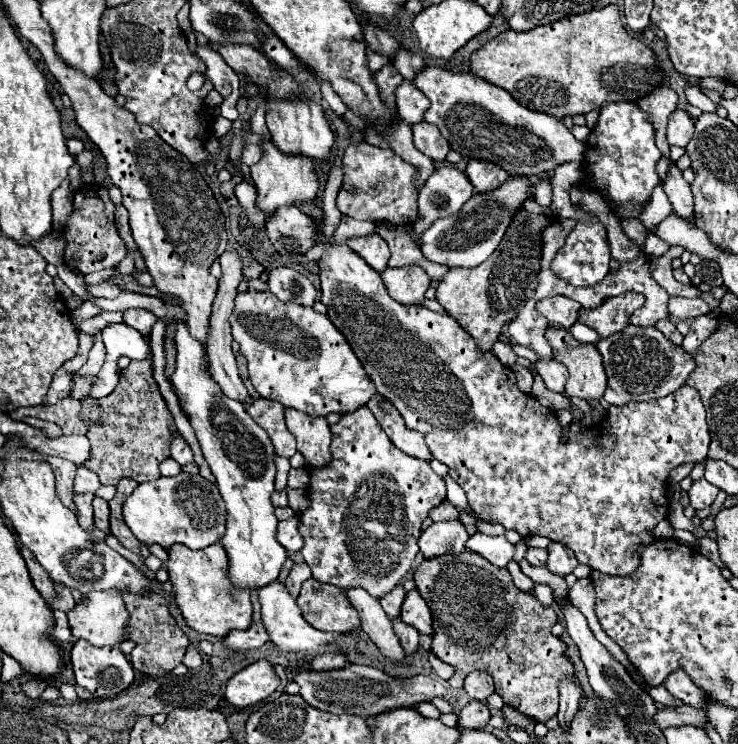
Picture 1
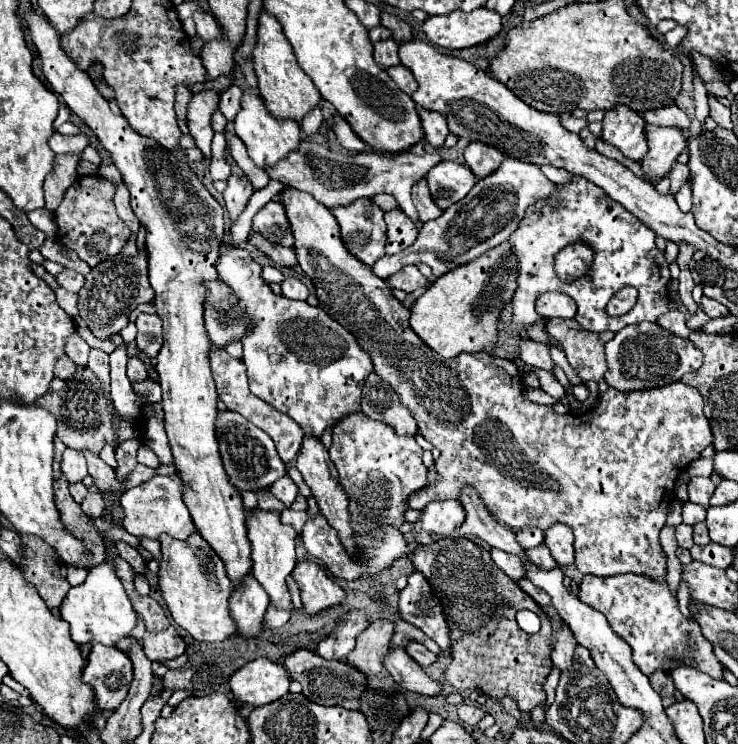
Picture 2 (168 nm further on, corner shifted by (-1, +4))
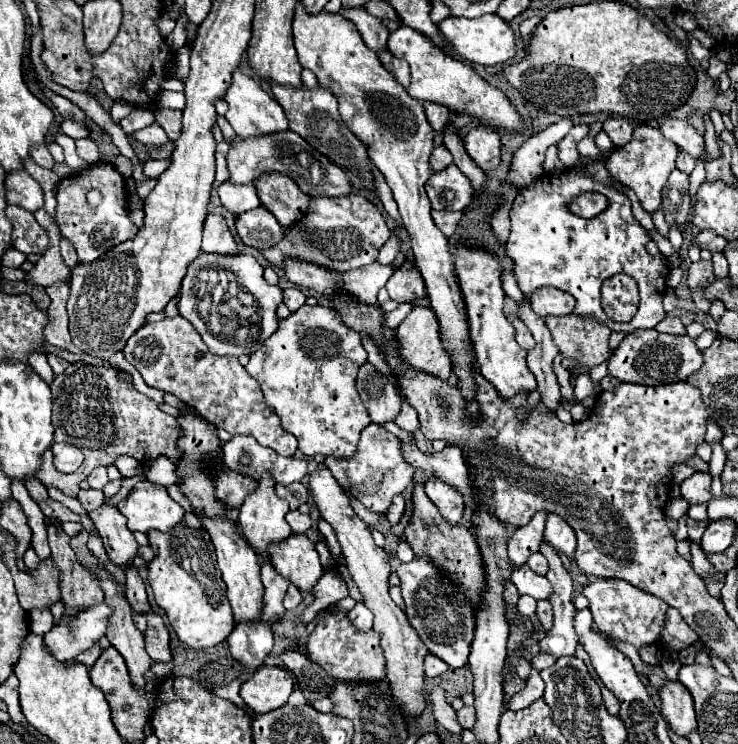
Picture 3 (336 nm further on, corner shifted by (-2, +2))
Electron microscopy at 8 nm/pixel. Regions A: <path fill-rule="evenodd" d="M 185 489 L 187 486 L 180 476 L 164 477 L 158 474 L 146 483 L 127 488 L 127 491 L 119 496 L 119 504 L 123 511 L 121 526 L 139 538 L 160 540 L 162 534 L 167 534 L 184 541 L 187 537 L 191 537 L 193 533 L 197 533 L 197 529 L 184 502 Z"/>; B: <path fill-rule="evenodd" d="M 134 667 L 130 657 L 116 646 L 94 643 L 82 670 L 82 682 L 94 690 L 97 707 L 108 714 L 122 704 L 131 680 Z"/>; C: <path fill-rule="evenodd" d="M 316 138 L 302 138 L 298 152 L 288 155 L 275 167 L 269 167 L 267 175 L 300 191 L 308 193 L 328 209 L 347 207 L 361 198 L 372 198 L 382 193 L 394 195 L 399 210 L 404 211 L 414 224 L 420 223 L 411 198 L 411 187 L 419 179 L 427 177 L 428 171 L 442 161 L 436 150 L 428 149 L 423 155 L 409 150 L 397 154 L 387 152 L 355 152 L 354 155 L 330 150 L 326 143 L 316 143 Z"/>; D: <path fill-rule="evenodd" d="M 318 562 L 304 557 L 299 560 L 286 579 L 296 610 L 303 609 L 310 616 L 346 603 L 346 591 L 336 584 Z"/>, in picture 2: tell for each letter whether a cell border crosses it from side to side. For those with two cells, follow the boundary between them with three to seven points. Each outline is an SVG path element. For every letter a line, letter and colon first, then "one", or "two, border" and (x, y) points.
A: one
B: one
C: one
D: two, border (292, 575), (300, 591), (303, 608)

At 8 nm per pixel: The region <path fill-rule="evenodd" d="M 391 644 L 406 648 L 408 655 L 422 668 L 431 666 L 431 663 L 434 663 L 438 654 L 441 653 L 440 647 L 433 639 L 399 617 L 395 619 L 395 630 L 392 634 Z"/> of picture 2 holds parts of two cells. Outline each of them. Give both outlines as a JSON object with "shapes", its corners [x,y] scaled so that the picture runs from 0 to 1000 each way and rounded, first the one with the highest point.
{"shapes":[[[[537,831],[535,847],[534,852],[531,852],[530,866],[549,871],[556,860],[566,862],[566,864],[570,864],[575,870],[581,872],[584,878],[592,880],[598,878],[598,872],[593,870],[592,864],[589,864],[587,859],[583,859],[583,856],[579,856],[572,847],[565,845],[551,835],[546,835],[545,831]]],[[[556,860],[549,871],[553,880],[556,880],[561,888],[565,888],[572,898],[584,895],[584,891],[588,891],[593,882],[589,878],[584,878],[581,872],[562,860]]]]}

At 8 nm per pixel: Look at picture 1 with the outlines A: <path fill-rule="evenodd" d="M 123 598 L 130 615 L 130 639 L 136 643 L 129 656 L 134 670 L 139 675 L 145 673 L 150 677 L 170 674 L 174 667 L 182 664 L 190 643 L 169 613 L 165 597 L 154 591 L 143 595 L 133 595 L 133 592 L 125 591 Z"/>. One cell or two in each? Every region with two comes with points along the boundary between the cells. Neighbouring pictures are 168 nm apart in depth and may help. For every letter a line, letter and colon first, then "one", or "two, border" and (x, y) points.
A: one

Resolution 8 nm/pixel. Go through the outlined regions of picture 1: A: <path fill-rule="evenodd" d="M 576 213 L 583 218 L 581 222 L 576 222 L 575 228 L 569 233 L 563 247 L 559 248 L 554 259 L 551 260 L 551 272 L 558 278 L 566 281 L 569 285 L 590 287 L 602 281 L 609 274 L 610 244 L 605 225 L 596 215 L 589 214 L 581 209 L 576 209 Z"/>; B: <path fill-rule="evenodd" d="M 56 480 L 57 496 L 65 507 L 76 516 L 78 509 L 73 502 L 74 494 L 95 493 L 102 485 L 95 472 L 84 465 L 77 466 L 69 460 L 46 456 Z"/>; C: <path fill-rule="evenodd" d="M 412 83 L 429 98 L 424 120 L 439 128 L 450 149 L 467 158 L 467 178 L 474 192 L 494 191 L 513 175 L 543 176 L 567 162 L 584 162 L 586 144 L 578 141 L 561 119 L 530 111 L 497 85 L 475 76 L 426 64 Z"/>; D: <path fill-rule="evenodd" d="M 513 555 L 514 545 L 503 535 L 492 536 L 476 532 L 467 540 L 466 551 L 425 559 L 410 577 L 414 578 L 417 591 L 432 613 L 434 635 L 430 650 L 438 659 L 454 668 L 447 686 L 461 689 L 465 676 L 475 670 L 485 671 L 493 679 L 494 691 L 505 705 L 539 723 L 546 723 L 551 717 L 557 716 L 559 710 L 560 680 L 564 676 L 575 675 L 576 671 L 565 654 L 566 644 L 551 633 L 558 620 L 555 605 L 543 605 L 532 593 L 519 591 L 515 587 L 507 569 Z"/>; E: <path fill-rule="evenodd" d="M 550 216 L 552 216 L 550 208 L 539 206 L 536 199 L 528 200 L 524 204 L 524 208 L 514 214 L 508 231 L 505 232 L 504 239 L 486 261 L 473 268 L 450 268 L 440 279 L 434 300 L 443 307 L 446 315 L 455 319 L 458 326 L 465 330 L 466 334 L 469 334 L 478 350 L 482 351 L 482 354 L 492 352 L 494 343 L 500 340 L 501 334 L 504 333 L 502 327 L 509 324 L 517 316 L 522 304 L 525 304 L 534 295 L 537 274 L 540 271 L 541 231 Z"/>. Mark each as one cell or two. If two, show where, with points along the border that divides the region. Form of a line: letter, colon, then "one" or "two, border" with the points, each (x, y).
A: one
B: two, border (77, 466), (73, 477), (74, 493)
C: two, border (469, 159), (483, 158), (493, 161), (509, 175)
D: two, border (466, 550), (473, 550), (484, 556), (495, 566), (506, 568)
E: one

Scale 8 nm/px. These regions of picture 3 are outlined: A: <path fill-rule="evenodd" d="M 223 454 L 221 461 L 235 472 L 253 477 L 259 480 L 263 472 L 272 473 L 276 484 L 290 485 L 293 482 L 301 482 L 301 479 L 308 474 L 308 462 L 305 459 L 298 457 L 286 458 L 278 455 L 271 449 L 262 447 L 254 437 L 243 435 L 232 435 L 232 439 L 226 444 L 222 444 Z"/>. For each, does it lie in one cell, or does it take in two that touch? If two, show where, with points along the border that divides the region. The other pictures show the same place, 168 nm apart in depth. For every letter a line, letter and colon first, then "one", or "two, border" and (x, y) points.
A: one

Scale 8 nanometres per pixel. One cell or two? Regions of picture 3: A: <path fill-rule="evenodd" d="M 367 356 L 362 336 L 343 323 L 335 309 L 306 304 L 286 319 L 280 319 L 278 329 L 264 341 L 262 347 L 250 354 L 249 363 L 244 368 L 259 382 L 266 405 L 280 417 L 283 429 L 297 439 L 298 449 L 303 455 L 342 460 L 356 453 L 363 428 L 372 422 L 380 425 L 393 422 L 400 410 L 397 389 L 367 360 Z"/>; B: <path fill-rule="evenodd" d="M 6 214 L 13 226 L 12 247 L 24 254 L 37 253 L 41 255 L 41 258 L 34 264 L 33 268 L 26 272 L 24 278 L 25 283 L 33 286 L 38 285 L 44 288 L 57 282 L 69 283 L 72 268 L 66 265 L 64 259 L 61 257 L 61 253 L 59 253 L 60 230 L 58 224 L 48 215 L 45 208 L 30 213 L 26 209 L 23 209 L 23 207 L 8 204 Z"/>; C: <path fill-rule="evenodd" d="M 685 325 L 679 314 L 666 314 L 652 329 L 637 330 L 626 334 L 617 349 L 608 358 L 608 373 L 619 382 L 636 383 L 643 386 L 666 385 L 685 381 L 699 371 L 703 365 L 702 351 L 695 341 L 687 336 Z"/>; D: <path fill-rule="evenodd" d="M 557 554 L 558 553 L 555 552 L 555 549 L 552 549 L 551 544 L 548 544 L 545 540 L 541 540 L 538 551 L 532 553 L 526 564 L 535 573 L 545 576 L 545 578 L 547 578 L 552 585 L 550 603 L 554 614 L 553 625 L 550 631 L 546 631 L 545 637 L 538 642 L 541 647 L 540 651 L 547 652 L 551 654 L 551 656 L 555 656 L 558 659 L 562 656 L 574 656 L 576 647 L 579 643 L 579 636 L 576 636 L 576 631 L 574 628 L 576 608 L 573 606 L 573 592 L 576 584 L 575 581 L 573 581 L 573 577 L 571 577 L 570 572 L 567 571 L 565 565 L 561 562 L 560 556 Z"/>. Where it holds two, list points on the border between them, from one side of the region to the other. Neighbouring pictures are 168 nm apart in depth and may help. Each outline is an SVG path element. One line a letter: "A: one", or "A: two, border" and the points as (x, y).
A: two, border (367, 360), (358, 369), (355, 378), (355, 388), (371, 422)
B: two, border (33, 213), (32, 215), (44, 228), (49, 237), (49, 248), (42, 256)
C: two, border (653, 328), (668, 334), (685, 334)
D: two, border (538, 549), (548, 562), (548, 569), (544, 575)

